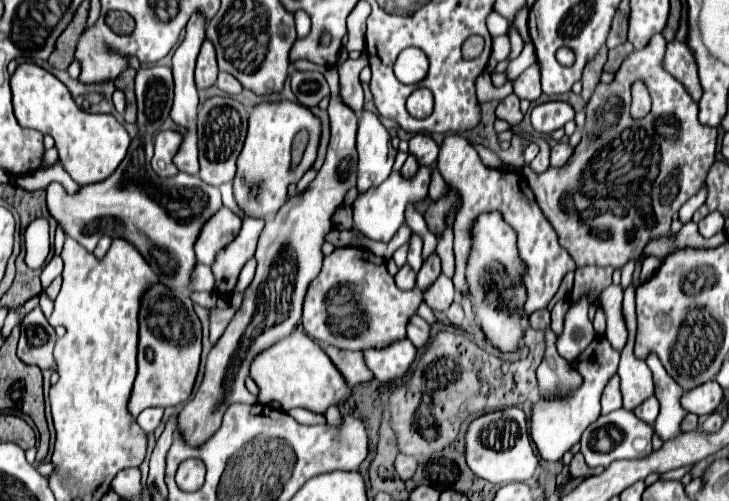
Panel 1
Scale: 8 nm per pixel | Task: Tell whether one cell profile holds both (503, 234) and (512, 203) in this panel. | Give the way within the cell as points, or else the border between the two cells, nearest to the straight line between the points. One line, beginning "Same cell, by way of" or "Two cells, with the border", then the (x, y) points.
Two cells, with the border (481, 214), (494, 211), (503, 213), (503, 218), (506, 219), (507, 224), (510, 224), (517, 231), (517, 244), (521, 256)

